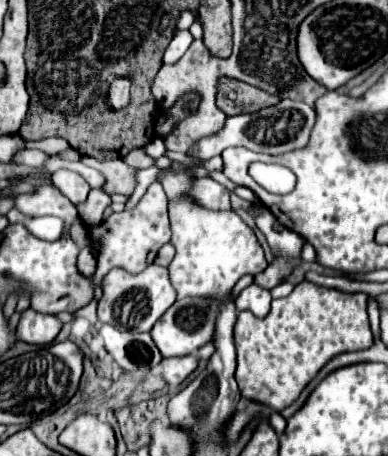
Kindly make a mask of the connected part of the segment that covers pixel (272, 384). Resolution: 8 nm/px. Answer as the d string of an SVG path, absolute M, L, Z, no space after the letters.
M296 286L290 296L272 300L272 310L262 320L252 316L252 312L240 312L234 328L234 344L238 354L236 382L240 386L242 398L256 400L280 412L284 410L284 380L290 380L290 392L296 392L298 396L332 356L340 352L370 348L372 332L366 314L366 300L368 296L362 292L340 292L340 290L332 290L332 294L298 294Z

